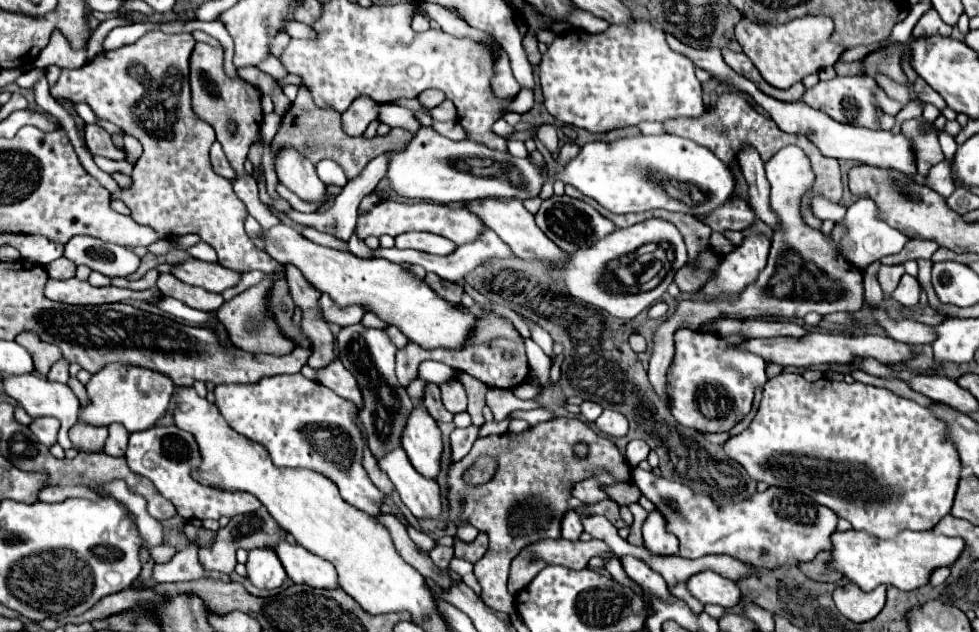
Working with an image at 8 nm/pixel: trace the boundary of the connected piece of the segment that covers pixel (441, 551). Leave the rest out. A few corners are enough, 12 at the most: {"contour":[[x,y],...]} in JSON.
{"contour":[[434,547],[430,559],[436,567],[448,569],[454,547]]}

